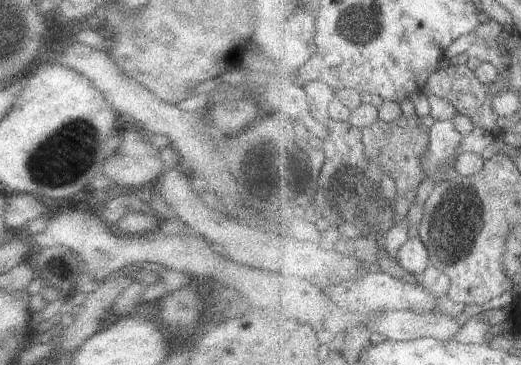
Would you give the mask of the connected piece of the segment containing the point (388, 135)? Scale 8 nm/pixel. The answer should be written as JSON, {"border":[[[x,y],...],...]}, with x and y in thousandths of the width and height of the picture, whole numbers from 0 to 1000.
{"border":[[[798,310],[793,318],[775,318],[756,337],[729,329],[697,351],[697,389],[706,436],[726,444],[764,510],[764,534],[754,556],[758,611],[781,603],[791,564],[800,553],[802,512],[818,485],[814,441],[827,389],[827,348],[810,337],[810,323]]]}

